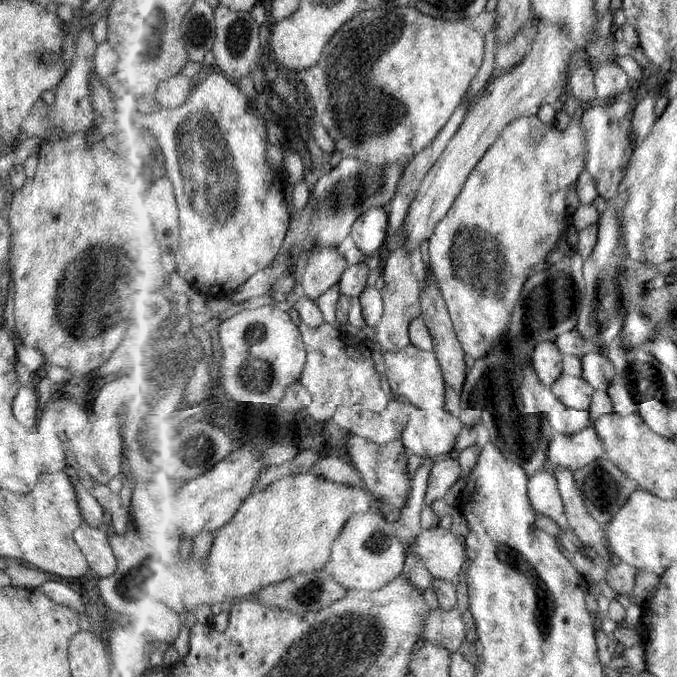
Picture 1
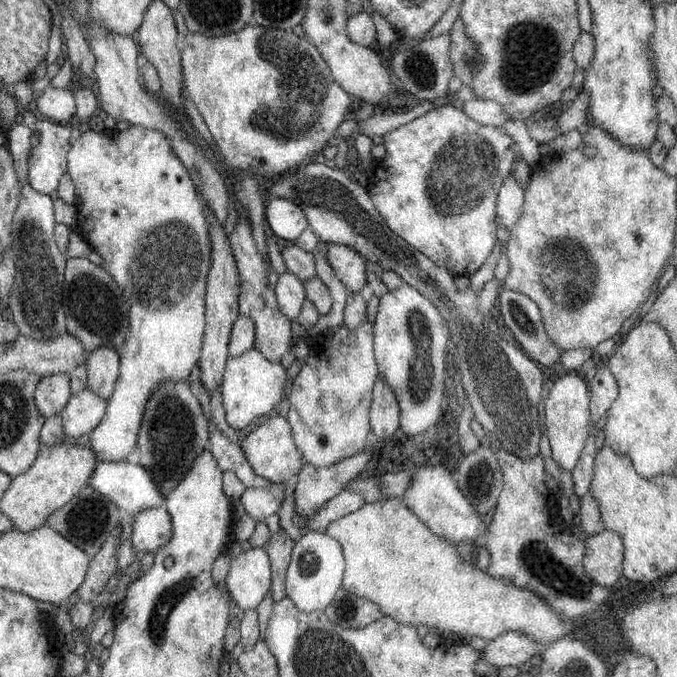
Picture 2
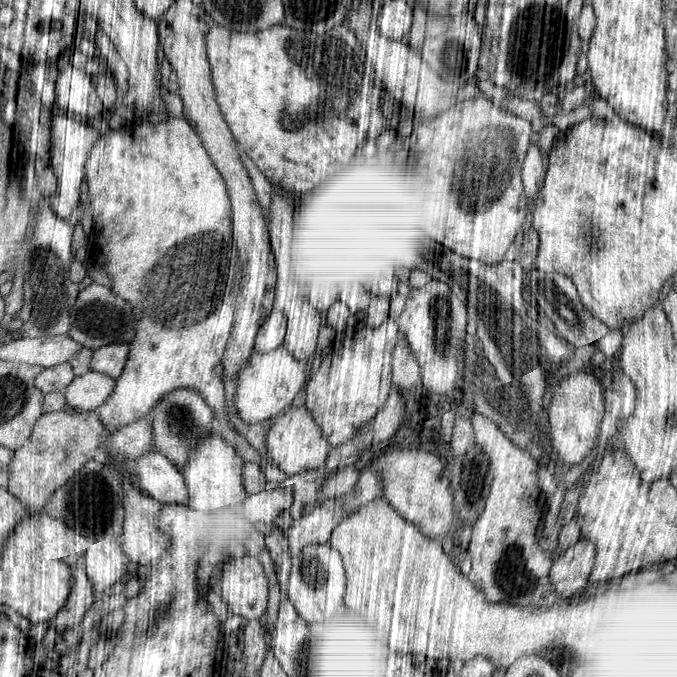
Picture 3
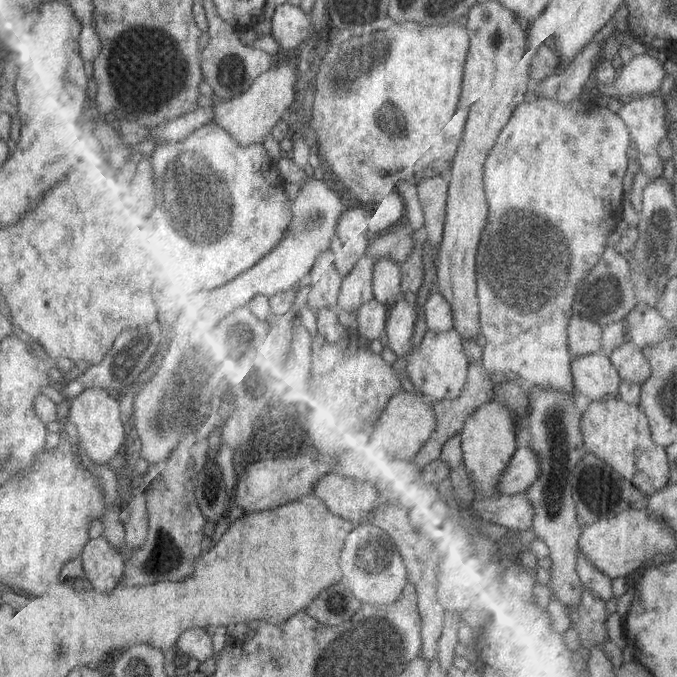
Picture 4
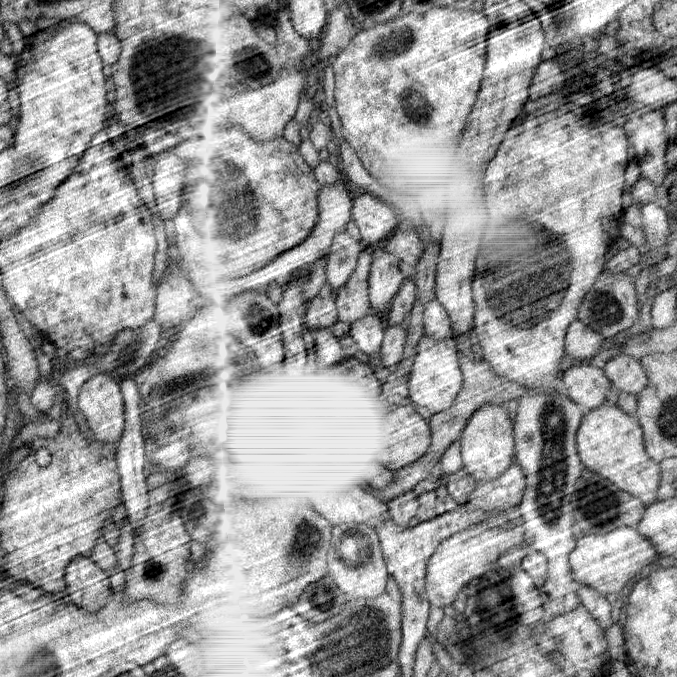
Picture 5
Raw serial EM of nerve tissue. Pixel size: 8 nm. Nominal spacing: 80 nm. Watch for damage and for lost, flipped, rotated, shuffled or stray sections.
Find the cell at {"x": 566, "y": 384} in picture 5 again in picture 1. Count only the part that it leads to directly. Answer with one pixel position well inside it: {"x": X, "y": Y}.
{"x": 574, "y": 392}

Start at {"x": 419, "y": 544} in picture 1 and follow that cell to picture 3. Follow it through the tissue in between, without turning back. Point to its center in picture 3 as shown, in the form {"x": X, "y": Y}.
{"x": 244, "y": 586}

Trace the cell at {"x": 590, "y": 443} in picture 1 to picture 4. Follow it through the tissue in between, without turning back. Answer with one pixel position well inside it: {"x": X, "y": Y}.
{"x": 523, "y": 469}

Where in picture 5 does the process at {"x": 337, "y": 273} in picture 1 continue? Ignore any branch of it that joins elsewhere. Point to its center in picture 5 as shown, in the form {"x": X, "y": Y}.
{"x": 321, "y": 312}

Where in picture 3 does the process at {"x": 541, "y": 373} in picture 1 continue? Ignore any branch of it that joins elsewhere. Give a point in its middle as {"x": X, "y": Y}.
{"x": 110, "y": 358}

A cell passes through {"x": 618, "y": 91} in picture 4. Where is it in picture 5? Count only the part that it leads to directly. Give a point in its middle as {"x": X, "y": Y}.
{"x": 648, "y": 88}

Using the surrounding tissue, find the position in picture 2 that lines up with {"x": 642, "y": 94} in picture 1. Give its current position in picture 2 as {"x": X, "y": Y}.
{"x": 28, "y": 114}

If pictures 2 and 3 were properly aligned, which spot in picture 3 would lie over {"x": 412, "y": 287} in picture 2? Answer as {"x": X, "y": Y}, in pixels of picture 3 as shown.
{"x": 439, "y": 278}

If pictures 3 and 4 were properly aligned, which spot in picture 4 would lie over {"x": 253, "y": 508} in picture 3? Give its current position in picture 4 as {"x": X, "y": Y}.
{"x": 415, "y": 479}

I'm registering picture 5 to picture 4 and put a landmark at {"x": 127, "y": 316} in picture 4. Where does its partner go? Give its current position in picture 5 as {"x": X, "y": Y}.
{"x": 131, "y": 305}

